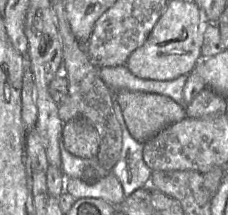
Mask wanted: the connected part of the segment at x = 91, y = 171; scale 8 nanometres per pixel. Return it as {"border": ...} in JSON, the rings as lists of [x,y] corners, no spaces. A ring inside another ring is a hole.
{"border":[[[60,139],[61,166],[60,170],[65,177],[78,178],[87,184],[93,184],[111,171],[105,170],[95,157],[83,159],[72,155],[63,146]]]}

